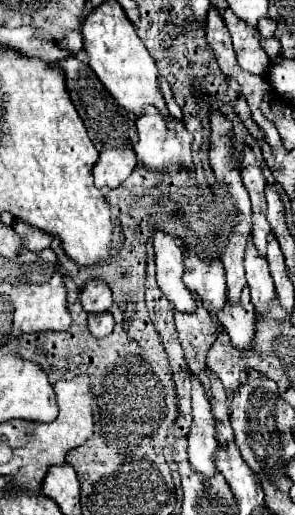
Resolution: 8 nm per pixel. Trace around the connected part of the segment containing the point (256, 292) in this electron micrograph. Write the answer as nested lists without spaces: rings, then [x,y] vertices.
[[[251,237],[245,249],[245,273],[247,273],[247,283],[251,287],[251,303],[255,305],[257,311],[263,313],[265,309],[269,309],[275,291],[273,291],[273,279],[269,277],[269,269],[265,265],[265,257],[259,255]]]

